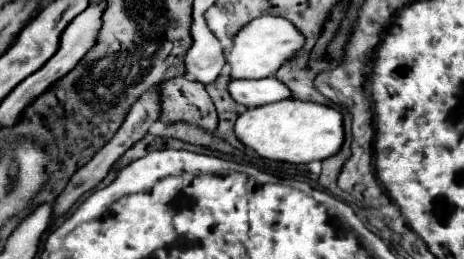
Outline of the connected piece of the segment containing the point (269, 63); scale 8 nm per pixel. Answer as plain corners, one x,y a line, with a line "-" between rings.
260,16
254,18
250,24
240,28
232,40
232,46
226,56
226,66
230,78
266,78
274,76
276,70
286,62
286,58
294,56
304,44
300,32
288,24
288,20
280,20
278,16

